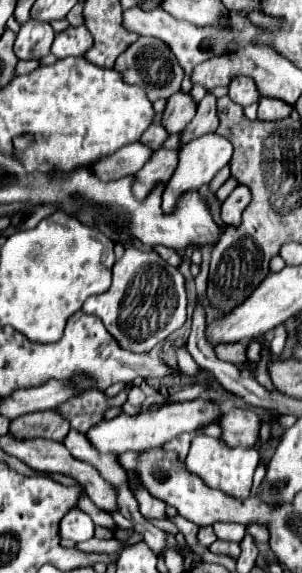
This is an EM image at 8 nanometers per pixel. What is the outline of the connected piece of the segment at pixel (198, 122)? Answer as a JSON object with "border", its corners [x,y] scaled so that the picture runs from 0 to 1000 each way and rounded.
{"border":[[[679,166],[652,187],[646,204],[632,208],[632,215],[599,229],[593,239],[593,253],[606,257],[613,250],[626,250],[632,243],[652,243],[666,236],[705,232],[719,225],[719,173],[705,166]]]}

